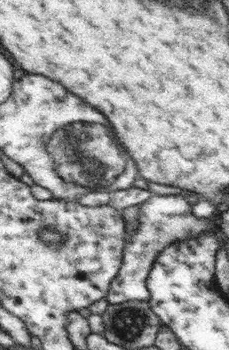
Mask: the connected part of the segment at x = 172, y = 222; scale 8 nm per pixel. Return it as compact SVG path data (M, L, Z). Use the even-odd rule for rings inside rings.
M164 192L153 194L150 199L140 204L138 228L130 238L127 238L123 249L121 268L118 275L110 283L109 293L105 297L109 304L114 305L130 300L148 302L150 293L146 281L154 260L160 255L160 251L164 247L168 247L172 241L200 237L204 231L209 231L208 219L194 216L192 206L184 195L169 195Z

